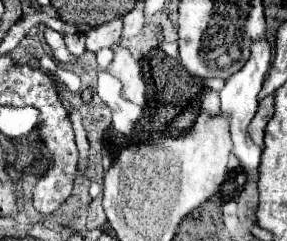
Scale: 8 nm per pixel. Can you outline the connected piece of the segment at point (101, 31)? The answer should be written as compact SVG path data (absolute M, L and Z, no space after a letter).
M117 18L117 20L111 20L99 28L93 28L89 30L85 36L87 36L87 50L91 52L99 52L101 48L109 48L113 42L117 42L121 38L121 26L123 26L123 20Z

